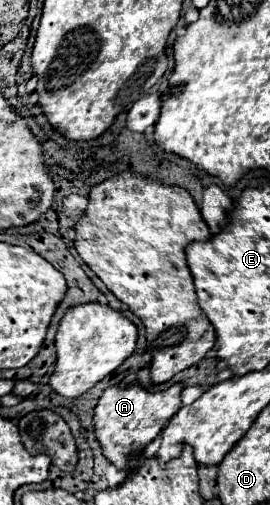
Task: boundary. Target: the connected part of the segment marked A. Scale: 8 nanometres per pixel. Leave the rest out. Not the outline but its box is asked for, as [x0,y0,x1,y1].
[95,383,183,469]

